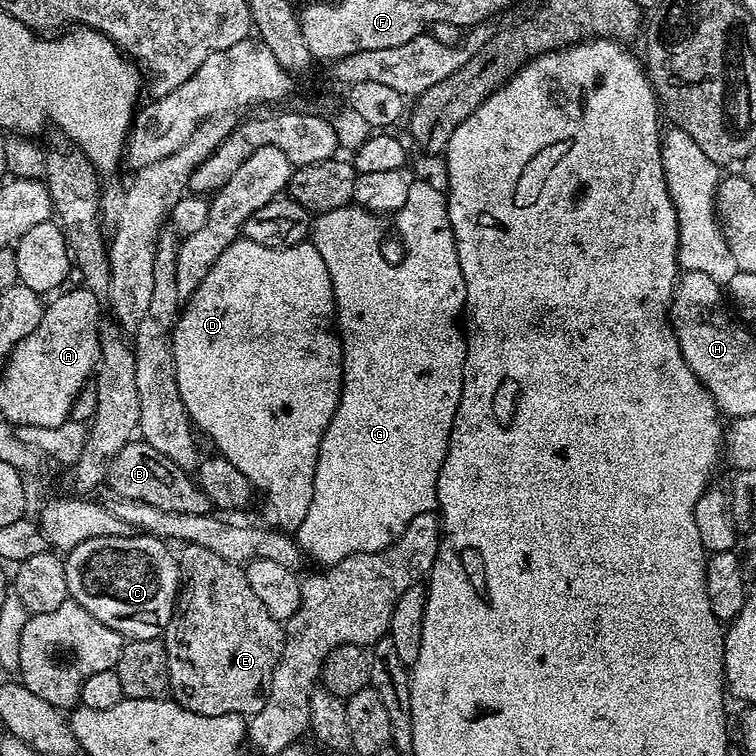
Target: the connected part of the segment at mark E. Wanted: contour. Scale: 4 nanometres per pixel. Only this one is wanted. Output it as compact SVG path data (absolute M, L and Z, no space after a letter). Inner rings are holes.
M197 544L187 545L183 550L185 551L184 557L181 555L178 560L182 583L176 597L176 611L173 612L172 621L168 623L168 629L164 631L162 637L168 659L168 686L171 699L175 700L177 704L181 704L186 710L198 714L217 716L218 714L234 714L236 712L239 716L251 718L258 710L262 710L262 706L266 706L268 691L272 689L272 675L278 666L278 658L282 654L282 646L284 645L284 624L274 619L270 610L266 610L262 598L258 598L258 594L254 594L254 590L250 590L250 582L241 565L226 562L226 558L214 554L214 550L206 550Z

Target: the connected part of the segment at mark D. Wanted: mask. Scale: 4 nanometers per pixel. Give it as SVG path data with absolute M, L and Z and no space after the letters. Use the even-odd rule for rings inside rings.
M237 238L230 247L222 250L218 262L214 262L214 266L193 296L187 297L172 330L172 353L178 394L188 412L189 420L199 431L201 428L212 439L212 444L216 447L213 449L219 455L234 462L234 466L238 466L238 470L246 474L246 478L259 495L261 492L262 495L268 496L268 504L276 515L275 523L283 531L295 534L298 526L302 526L306 510L310 510L310 502L314 498L314 470L318 462L322 434L326 434L326 426L330 426L330 418L334 418L334 410L340 404L340 384L344 381L344 347L340 345L340 333L336 327L336 299L330 282L330 270L326 270L322 254L318 254L318 250L310 242L295 244L289 248L271 248L258 246L258 242Z

